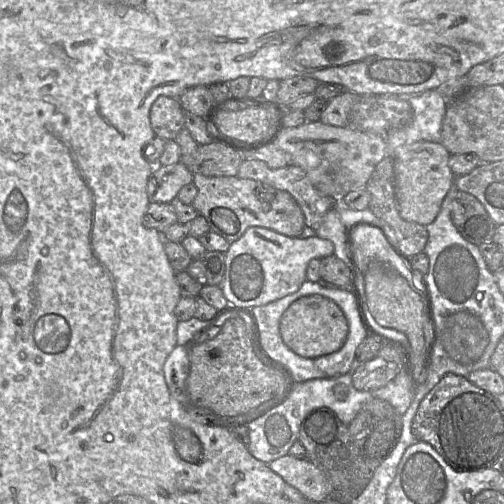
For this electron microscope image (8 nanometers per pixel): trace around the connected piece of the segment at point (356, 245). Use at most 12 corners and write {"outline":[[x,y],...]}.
{"outline":[[356,223],[348,236],[363,275],[370,263],[387,263],[422,297],[408,258],[379,228]]}

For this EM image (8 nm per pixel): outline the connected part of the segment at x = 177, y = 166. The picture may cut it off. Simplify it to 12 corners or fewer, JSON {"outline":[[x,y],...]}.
{"outline":[[181,162],[155,165],[151,202],[171,203],[192,182]]}

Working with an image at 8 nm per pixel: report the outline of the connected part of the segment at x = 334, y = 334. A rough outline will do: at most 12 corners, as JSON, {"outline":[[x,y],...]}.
{"outline":[[302,296],[280,319],[283,342],[315,359],[348,336],[339,306]]}

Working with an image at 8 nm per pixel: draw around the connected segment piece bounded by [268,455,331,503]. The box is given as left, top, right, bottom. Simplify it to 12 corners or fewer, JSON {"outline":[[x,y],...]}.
{"outline":[[308,459],[268,465],[310,502],[330,497],[328,479]]}

